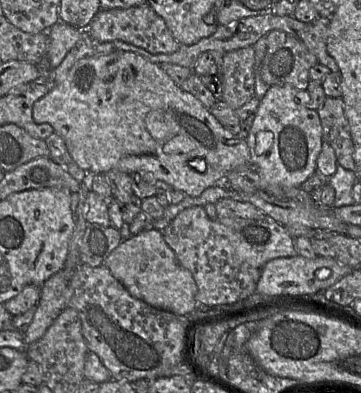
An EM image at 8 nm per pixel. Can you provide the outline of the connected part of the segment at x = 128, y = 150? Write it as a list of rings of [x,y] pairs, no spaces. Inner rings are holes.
[[[116,50],[106,55],[78,60],[71,67],[63,81],[53,83],[50,91],[34,103],[32,115],[35,123],[48,123],[54,128],[55,132],[65,141],[67,149],[74,161],[89,175],[105,174],[110,170],[118,170],[127,174],[148,171],[153,173],[159,181],[165,182],[174,189],[184,192],[187,196],[197,197],[201,195],[205,189],[214,185],[226,186],[224,185],[224,180],[231,170],[240,165],[252,164],[246,139],[239,137],[222,126],[201,101],[177,85],[165,71],[163,71],[160,65],[131,51]]]

